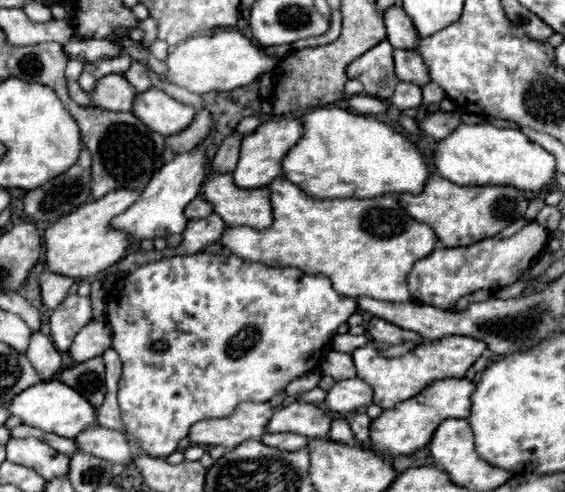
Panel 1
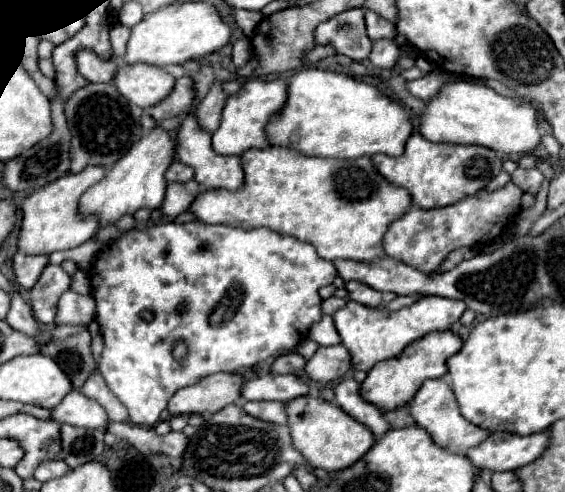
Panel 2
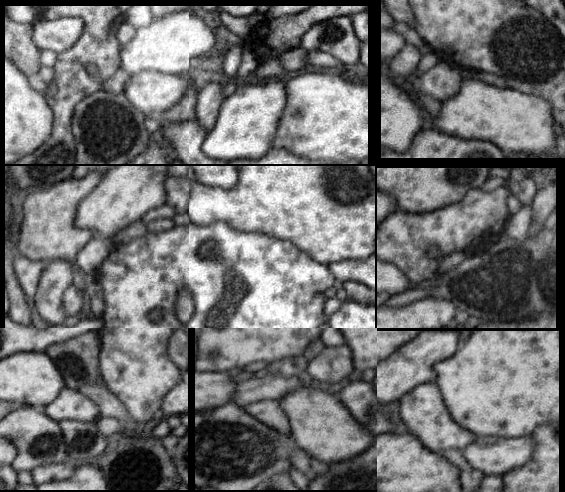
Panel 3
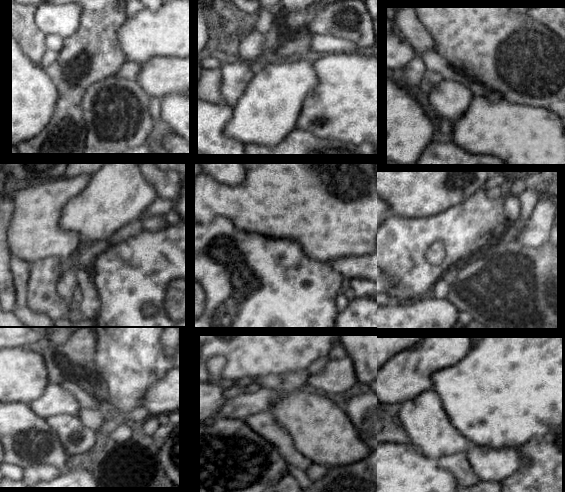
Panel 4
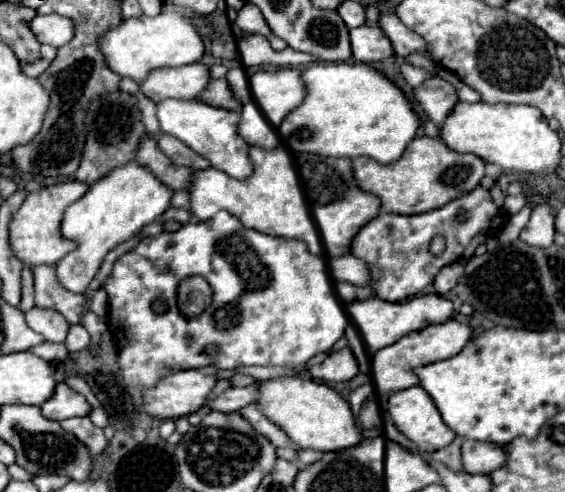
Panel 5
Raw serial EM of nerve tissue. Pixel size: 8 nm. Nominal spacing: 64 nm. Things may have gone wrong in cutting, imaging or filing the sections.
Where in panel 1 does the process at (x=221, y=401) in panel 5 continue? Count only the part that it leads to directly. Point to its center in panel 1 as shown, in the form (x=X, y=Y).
(x=307, y=419)

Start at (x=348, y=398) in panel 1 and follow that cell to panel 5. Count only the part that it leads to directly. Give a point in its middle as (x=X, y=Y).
(x=340, y=367)

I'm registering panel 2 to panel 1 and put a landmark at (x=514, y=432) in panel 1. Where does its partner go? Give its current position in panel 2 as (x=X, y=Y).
(x=499, y=390)

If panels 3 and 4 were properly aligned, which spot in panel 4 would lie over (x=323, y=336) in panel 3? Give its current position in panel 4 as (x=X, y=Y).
(x=328, y=346)

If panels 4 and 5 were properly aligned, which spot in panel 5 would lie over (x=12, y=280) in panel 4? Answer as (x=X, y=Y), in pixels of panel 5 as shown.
(x=20, y=281)

